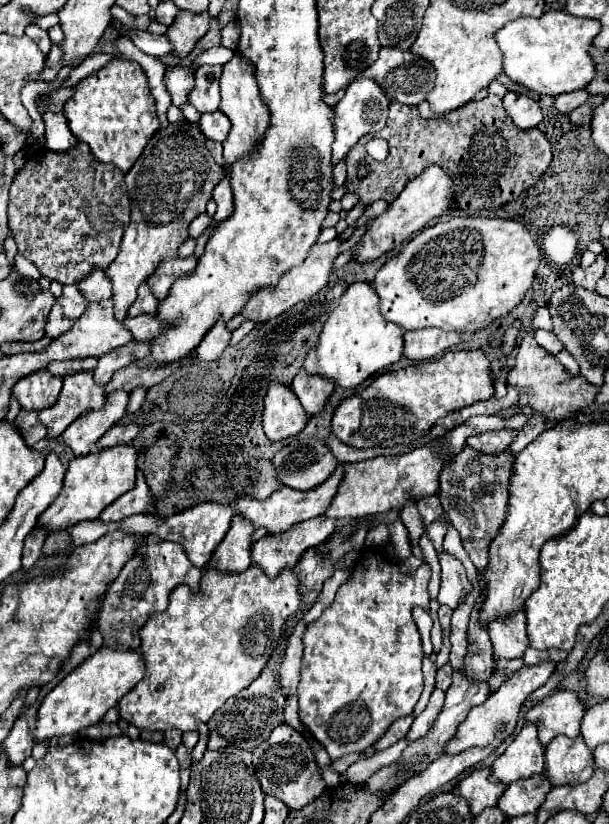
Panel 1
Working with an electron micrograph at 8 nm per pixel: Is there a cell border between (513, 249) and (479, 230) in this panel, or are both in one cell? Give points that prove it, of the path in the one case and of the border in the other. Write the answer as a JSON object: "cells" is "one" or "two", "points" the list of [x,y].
{"cells":"one","points":[[499,236]]}

